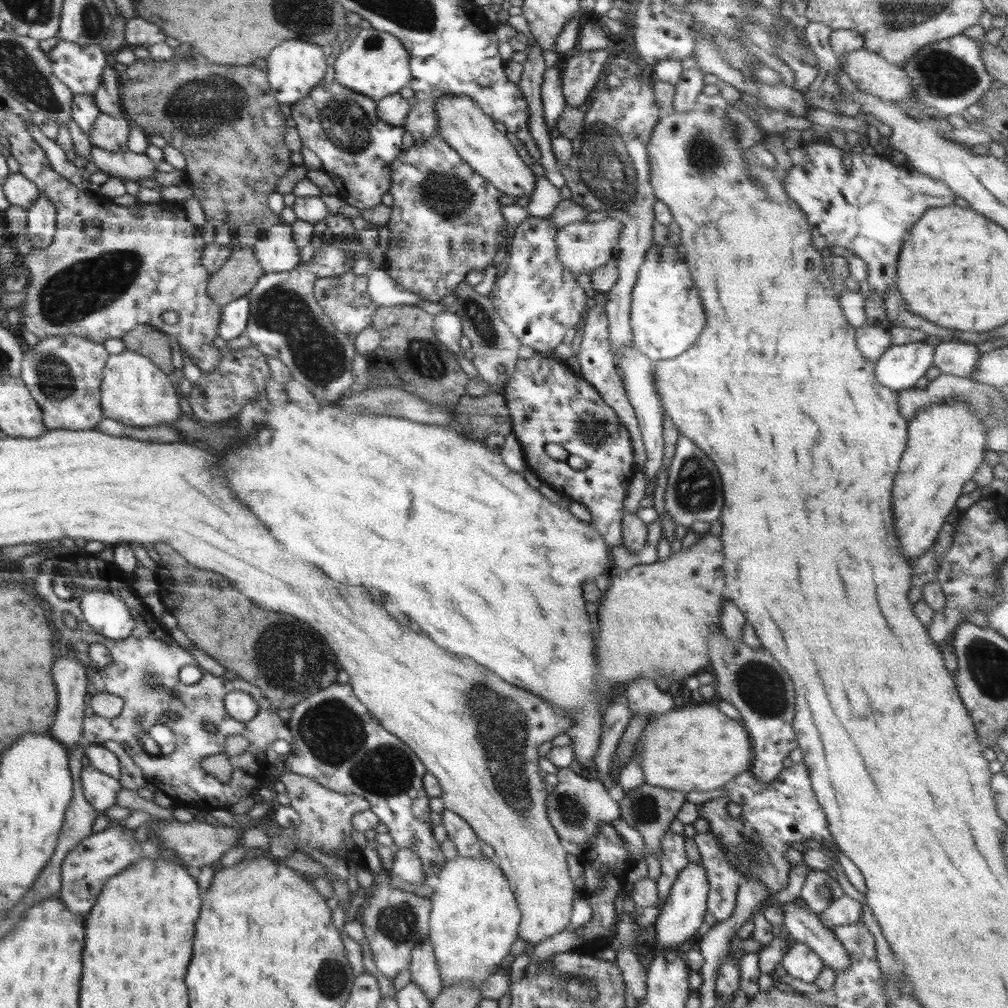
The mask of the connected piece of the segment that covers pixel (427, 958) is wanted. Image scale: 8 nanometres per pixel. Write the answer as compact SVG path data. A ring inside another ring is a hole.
M425 936L425 940L412 949L408 968L411 982L421 986L422 992L433 1002L441 992L443 982L438 974L432 941L428 937Z

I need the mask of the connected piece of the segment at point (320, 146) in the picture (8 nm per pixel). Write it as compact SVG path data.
M324 80L316 85L306 98L290 104L292 118L301 138L301 143L316 153L322 160L321 169L330 176L336 186L336 196L350 206L363 210L379 206L381 198L390 188L390 163L401 153L404 128L392 126L380 120L377 115L377 101L354 92L336 81L327 83Z

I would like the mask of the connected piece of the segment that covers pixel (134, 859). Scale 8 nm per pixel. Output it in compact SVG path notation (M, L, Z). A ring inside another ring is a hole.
M114 819L111 822L112 826L108 826L106 830L92 833L80 841L75 850L70 851L62 861L61 889L58 895L72 914L87 918L110 877L122 873L143 858L160 858L159 848L152 840L138 841L134 837L134 831L125 830Z

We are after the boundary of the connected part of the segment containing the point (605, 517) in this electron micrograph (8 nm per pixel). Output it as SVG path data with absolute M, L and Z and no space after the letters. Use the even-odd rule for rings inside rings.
M534 354L532 358L520 358L515 364L514 372L502 388L502 395L511 416L512 432L521 445L527 468L556 493L588 506L591 523L610 548L614 545L623 546L621 522L628 508L623 500L635 475L634 449L630 433L615 411L602 400L599 391L584 376L571 372L563 359L564 357L544 357ZM549 442L560 444L569 455L584 458L586 468L574 469L567 461L552 459L544 449Z

